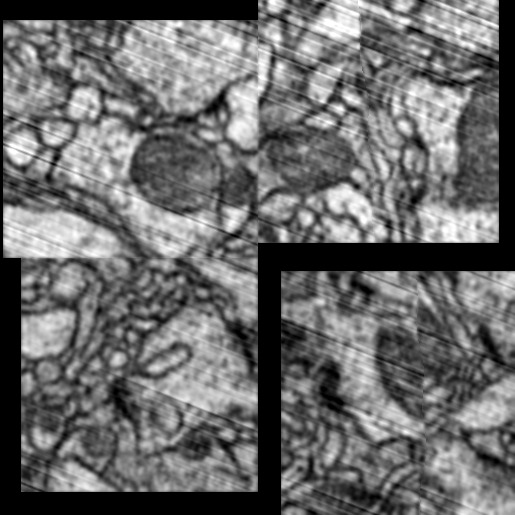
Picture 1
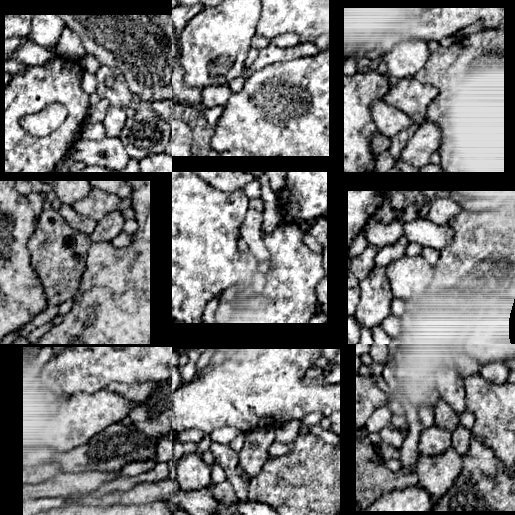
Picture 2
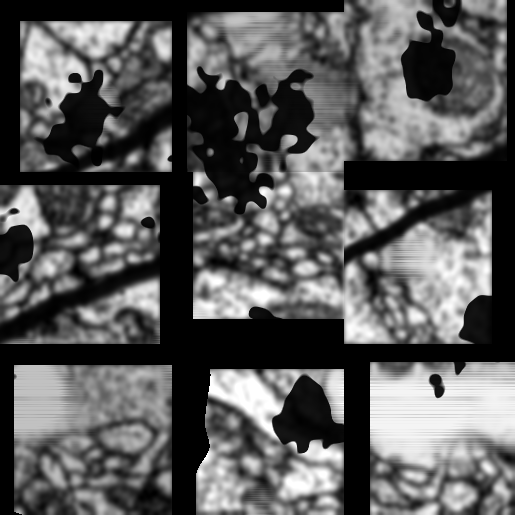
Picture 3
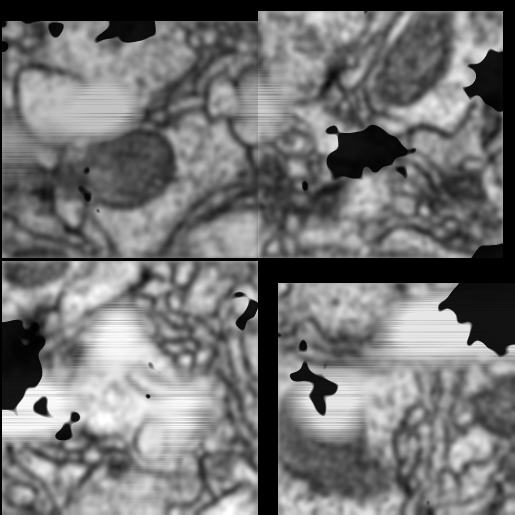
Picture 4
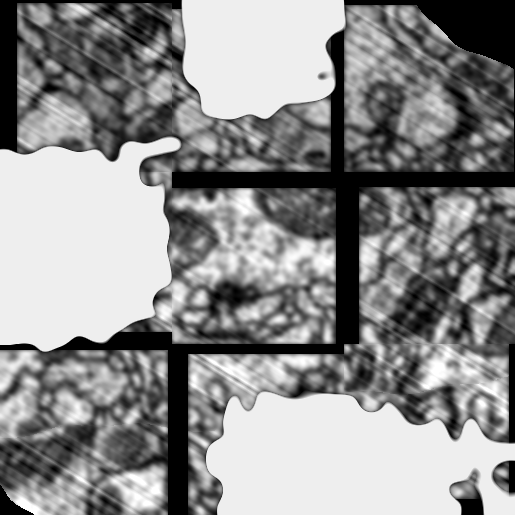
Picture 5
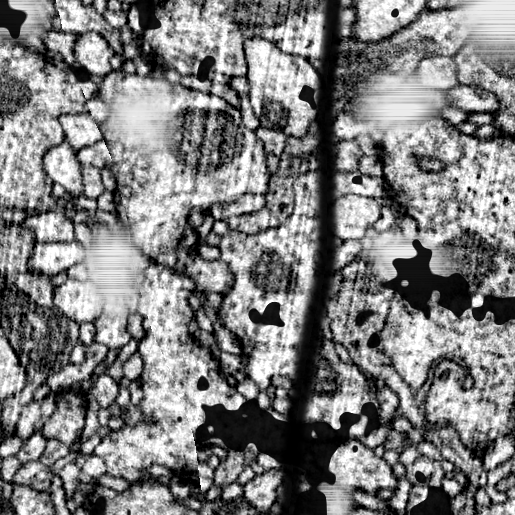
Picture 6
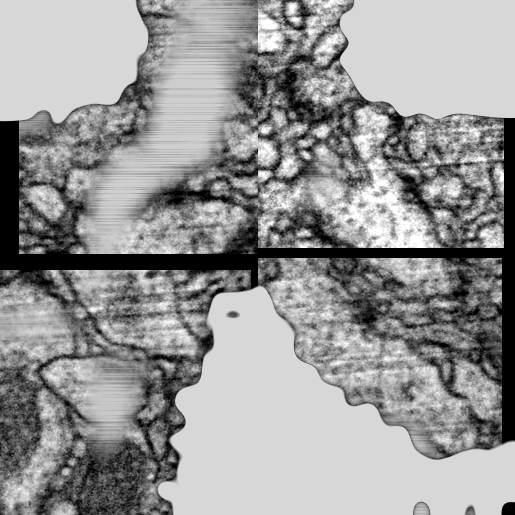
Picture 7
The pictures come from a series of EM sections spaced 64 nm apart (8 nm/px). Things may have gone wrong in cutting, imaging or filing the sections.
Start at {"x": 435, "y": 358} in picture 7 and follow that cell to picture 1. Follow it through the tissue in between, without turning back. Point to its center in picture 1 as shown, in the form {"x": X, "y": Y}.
{"x": 441, "y": 394}

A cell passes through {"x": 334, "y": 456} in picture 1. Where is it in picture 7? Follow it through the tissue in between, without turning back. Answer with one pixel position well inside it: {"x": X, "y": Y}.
{"x": 492, "y": 240}

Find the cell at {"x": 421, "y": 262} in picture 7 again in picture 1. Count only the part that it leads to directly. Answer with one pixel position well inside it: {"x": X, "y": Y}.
{"x": 217, "y": 380}

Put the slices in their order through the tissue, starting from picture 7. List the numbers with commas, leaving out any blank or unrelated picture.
7, 2, 6, 3, 5, 4, 1

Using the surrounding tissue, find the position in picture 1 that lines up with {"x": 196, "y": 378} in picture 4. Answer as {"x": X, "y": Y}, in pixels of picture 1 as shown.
{"x": 123, "y": 354}

